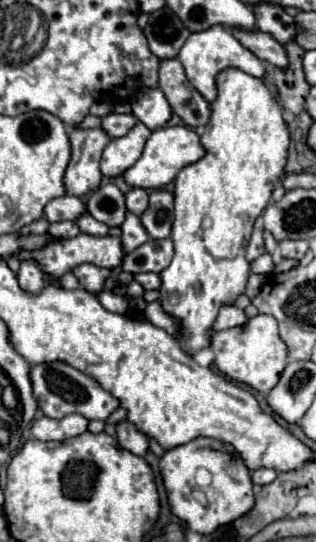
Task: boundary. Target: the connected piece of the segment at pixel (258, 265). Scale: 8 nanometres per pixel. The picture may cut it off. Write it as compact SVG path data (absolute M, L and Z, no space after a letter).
M262 253L256 261L252 261L250 267L252 267L252 273L262 273L262 275L272 273L272 269L274 269L272 255L270 255L270 253Z

